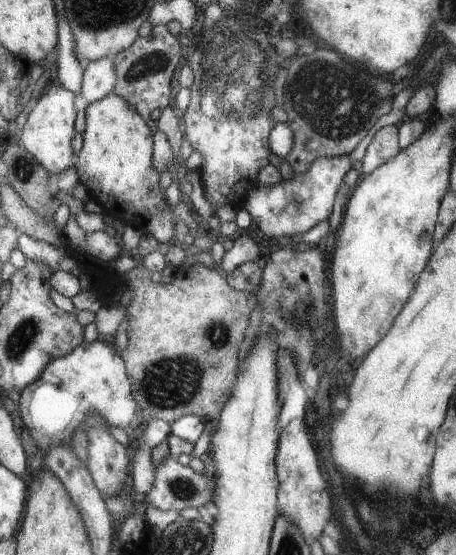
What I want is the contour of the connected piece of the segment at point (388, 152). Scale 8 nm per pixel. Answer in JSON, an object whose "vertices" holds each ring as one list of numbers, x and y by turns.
{"vertices":[[398,124,386,125,376,132,369,143,366,154,362,154,361,160,356,165,360,176,369,174,400,152,398,132]]}

